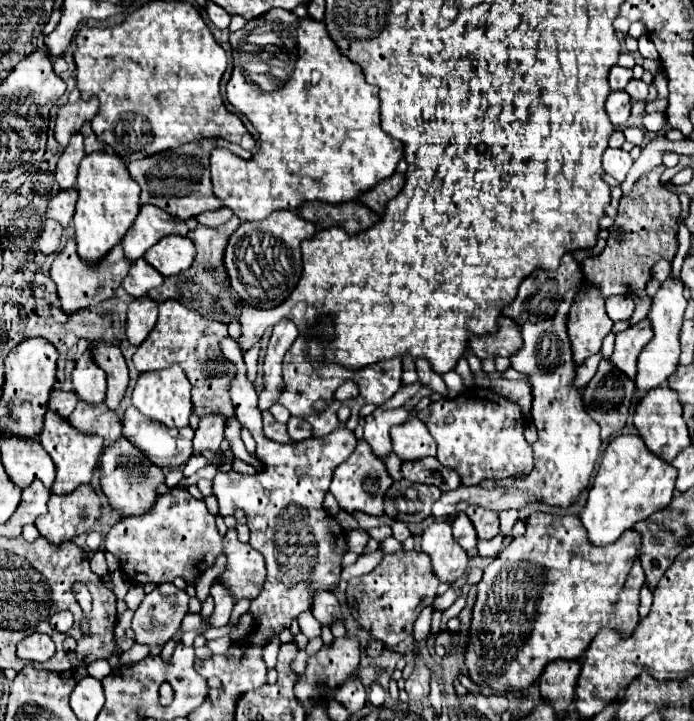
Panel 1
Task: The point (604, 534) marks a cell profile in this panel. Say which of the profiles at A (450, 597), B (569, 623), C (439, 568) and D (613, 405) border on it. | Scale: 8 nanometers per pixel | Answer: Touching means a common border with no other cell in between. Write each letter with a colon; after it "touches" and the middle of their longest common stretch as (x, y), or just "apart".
A: apart
B: touches (596, 545)
C: apart
D: touches (612, 437)

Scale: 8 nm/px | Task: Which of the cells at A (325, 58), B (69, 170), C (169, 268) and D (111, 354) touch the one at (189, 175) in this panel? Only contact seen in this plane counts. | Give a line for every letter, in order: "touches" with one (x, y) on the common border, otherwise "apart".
A: touches (210, 173)
B: apart
C: apart
D: apart

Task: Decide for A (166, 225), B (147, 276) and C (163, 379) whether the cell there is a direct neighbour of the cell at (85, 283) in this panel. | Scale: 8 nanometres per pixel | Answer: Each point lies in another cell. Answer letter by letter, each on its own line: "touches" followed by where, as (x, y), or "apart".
A: touches (126, 253)
B: touches (126, 275)
C: apart

